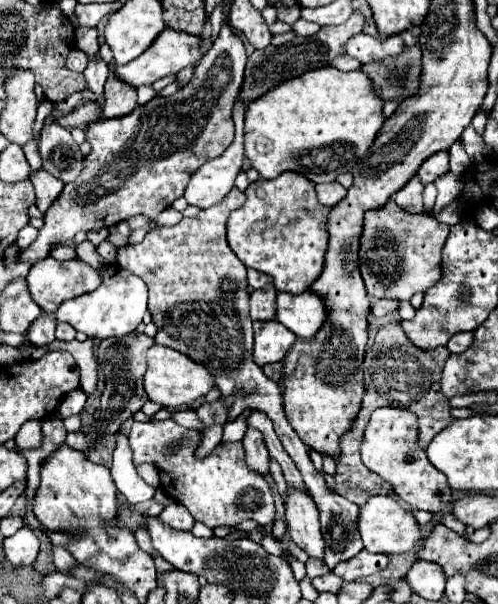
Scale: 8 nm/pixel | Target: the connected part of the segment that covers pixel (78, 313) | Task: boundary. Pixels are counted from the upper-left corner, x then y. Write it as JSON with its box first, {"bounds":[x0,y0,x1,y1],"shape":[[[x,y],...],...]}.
{"bounds":[57,267,147,339],"shape":[[[107,267],[99,269],[101,285],[93,293],[85,293],[79,299],[69,299],[57,309],[59,323],[69,323],[77,331],[87,333],[89,337],[107,339],[107,337],[123,337],[137,329],[137,325],[143,321],[143,315],[147,311],[147,287],[145,283],[119,267]]]}

